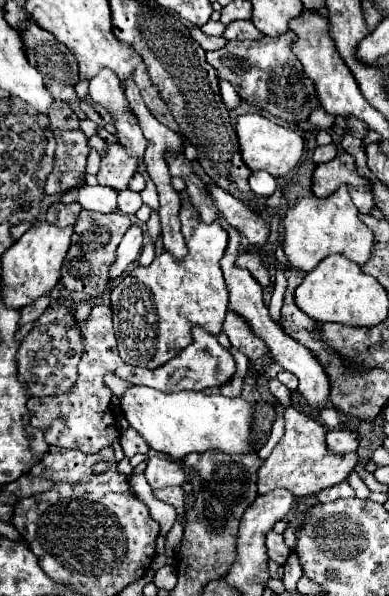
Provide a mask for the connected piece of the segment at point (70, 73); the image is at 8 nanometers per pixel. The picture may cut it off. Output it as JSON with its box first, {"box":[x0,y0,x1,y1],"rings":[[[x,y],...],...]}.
{"box":[21,25,83,119],"rings":[[[31,25],[27,31],[21,31],[21,37],[23,37],[23,43],[25,43],[25,49],[27,49],[27,59],[29,63],[45,77],[45,87],[51,91],[51,95],[55,99],[63,99],[65,103],[71,105],[71,109],[83,119],[83,111],[79,107],[79,101],[77,101],[77,95],[75,95],[75,85],[79,81],[79,71],[77,71],[77,61],[75,57],[69,53],[69,49],[65,45],[61,45],[49,31],[41,29],[39,25]]]}

